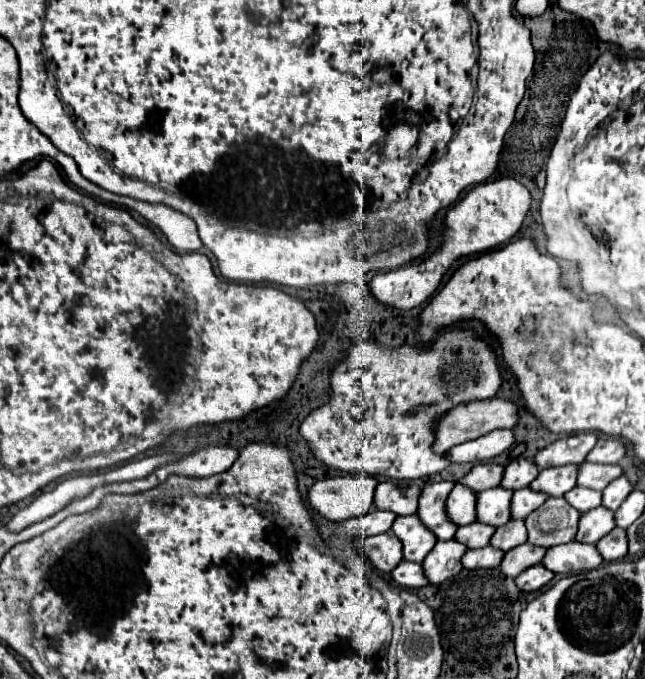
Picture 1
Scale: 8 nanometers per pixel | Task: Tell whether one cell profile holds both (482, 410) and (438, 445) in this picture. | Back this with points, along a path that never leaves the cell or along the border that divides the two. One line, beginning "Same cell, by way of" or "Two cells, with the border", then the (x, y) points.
Same cell, by way of (452, 419)

